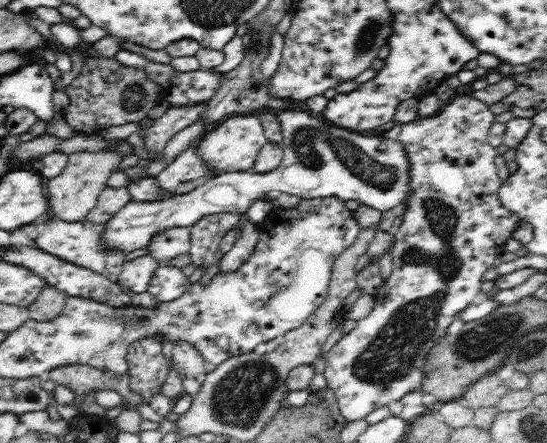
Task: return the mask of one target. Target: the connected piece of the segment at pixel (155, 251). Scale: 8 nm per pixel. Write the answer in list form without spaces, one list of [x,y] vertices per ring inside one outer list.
[[[190,227],[168,228],[168,230],[156,234],[156,236],[152,238],[150,246],[146,246],[146,248],[150,249],[150,255],[152,255],[152,257],[158,259],[160,262],[165,262],[175,256],[180,256],[180,254],[187,254],[190,250],[191,242],[192,237]]]

